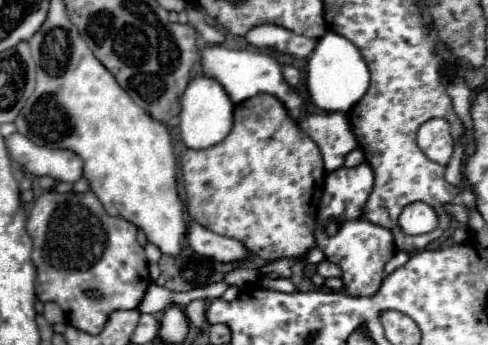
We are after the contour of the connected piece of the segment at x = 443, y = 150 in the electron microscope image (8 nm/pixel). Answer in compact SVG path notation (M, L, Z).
M433 118L419 128L419 148L439 164L449 164L453 154L453 138L449 138L449 124L441 118Z

